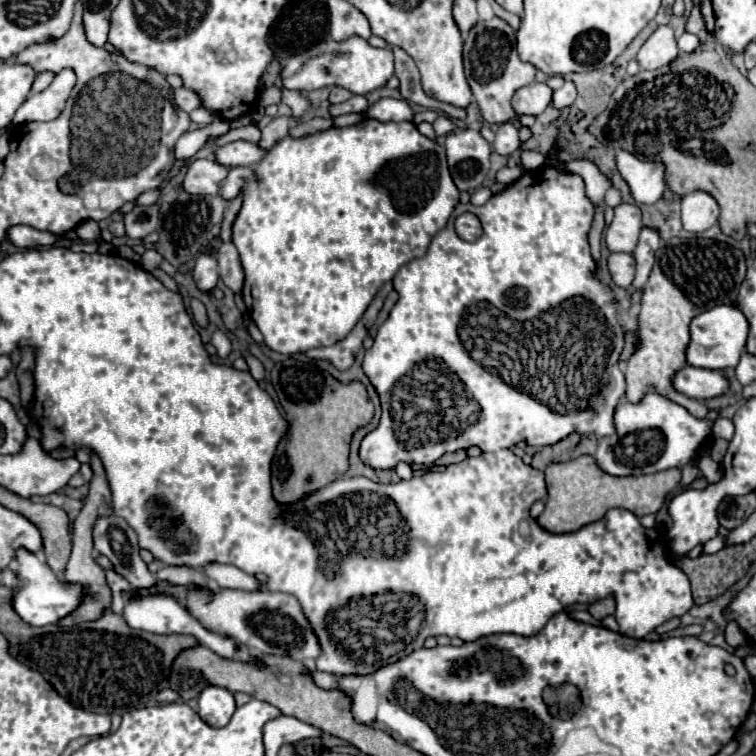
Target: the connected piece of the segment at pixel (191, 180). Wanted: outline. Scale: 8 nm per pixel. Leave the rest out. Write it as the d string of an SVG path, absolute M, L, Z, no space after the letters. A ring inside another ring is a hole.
M195 159L187 167L183 189L191 195L219 195L223 175L227 175L227 167L219 167L213 159Z

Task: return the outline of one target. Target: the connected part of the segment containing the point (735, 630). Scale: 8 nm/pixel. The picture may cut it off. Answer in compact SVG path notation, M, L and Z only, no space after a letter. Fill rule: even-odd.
M727 623L725 627L725 641L731 645L731 647L739 647L747 641L747 637L739 631L739 627L735 623Z

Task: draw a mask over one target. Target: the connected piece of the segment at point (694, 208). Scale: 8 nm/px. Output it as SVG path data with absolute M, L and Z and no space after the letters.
M693 191L681 201L681 221L685 231L705 231L719 219L719 205L711 195Z

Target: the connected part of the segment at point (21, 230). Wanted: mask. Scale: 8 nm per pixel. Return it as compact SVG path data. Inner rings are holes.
M13 225L7 231L7 241L11 241L15 247L37 247L45 243L45 233L37 231L27 225Z

